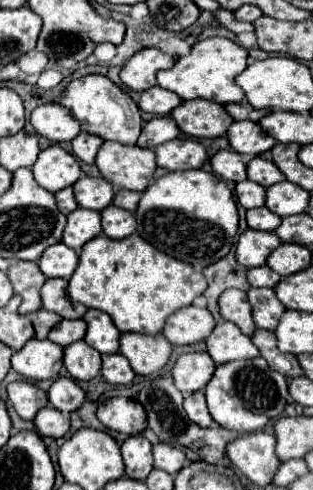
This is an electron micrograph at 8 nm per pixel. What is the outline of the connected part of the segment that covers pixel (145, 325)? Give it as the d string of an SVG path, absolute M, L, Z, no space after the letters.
M135 233L121 241L107 239L105 235L87 241L79 255L79 267L69 279L67 293L75 303L105 311L121 333L157 335L173 311L191 305L205 289L207 281L201 273L187 263L163 255L163 251L155 251L151 243Z

